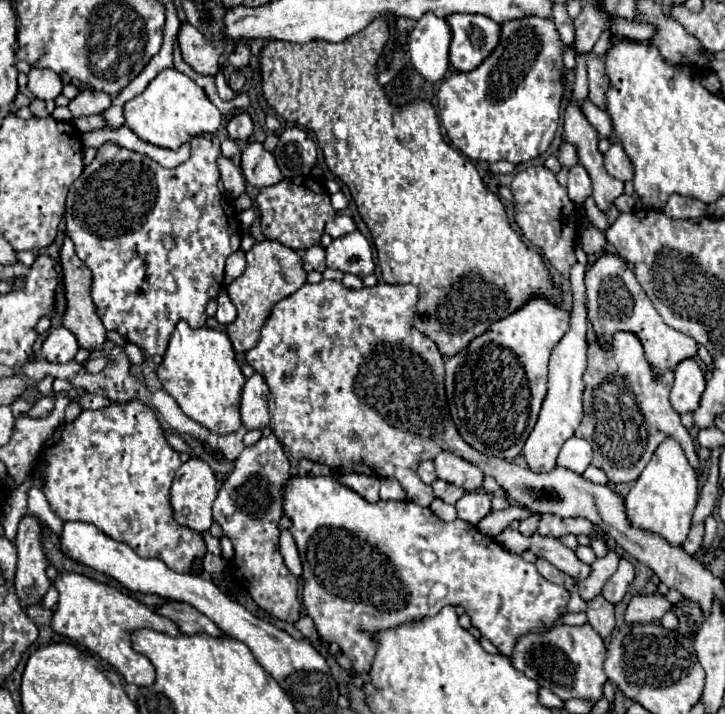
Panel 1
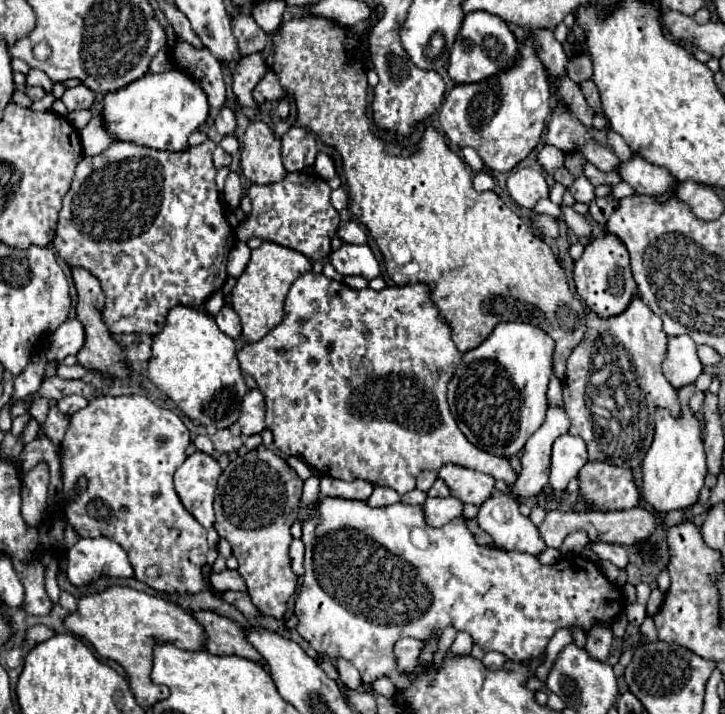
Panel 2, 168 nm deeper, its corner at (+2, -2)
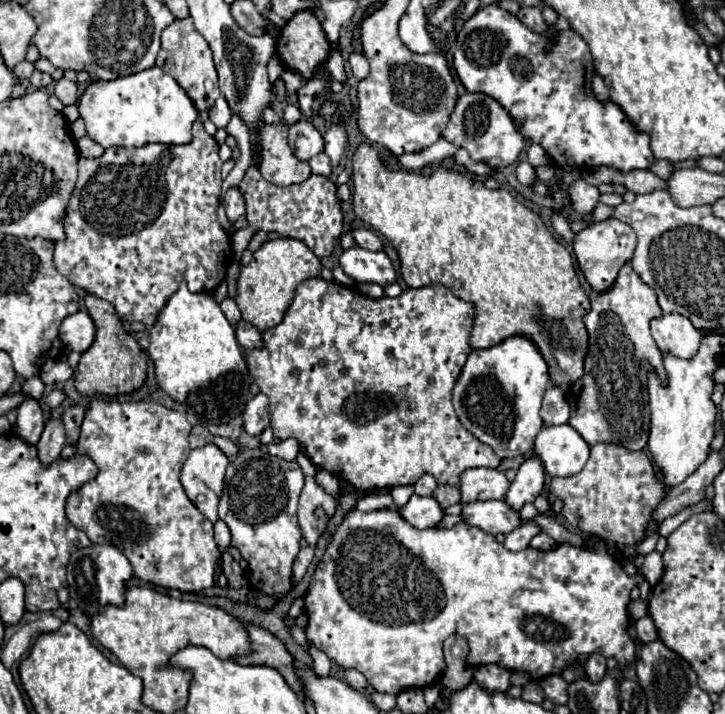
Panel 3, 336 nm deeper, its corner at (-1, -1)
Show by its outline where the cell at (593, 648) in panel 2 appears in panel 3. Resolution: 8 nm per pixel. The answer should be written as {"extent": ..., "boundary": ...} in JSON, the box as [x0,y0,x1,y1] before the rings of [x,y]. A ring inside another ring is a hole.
{"extent":[585,653,605,683],"boundary":[[[593,653],[587,663],[585,663],[585,673],[587,673],[587,679],[597,683],[605,677],[605,657],[599,655],[599,653]]]}

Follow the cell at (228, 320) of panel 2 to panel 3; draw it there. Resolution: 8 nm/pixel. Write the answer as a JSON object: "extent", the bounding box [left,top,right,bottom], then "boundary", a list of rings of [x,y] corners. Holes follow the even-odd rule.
{"extent":[235,321,263,349],"boundary":[[[241,321],[235,327],[235,333],[237,333],[237,341],[239,341],[241,347],[245,347],[245,349],[259,349],[259,347],[263,347],[261,331],[257,327],[249,325],[247,321]]]}

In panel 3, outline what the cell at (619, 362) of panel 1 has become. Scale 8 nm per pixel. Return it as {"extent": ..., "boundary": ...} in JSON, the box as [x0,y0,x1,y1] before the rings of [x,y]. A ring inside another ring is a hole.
{"extent":[569,263,665,451],"boundary":[[[625,263],[609,291],[597,293],[591,311],[583,317],[589,331],[589,353],[585,357],[585,375],[579,381],[579,395],[569,425],[595,445],[597,441],[625,445],[639,451],[647,447],[649,405],[647,405],[647,369],[655,367],[665,381],[663,357],[651,337],[649,321],[661,313],[655,289],[641,281],[629,263]]]}

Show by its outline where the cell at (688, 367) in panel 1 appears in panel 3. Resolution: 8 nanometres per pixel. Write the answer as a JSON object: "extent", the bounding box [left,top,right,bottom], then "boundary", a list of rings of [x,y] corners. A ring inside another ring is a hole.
{"extent":[651,313,701,357],"boundary":[[[663,313],[661,319],[651,319],[651,333],[659,349],[669,349],[675,357],[693,357],[701,341],[701,331],[681,313]]]}

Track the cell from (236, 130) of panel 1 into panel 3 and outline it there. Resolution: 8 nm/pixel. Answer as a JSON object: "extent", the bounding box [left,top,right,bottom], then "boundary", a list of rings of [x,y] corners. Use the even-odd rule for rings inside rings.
{"extent":[209,95,231,127],"boundary":[[[223,95],[217,97],[217,101],[213,103],[213,107],[209,109],[209,119],[217,125],[217,127],[225,127],[231,119],[231,111],[229,111],[229,105],[225,101]]]}

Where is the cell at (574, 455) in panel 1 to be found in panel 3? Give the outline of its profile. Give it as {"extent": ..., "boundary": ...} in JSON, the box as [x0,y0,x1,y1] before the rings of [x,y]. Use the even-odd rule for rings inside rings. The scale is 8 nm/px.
{"extent":[535,423,589,477],"boundary":[[[563,423],[539,431],[535,453],[551,477],[569,477],[579,473],[587,463],[589,445],[569,423]]]}

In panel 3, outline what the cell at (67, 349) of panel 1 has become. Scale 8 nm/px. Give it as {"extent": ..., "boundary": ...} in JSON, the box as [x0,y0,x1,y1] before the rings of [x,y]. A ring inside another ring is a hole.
{"extent":[59,311,95,353],"boundary":[[[77,311],[65,317],[59,329],[59,337],[67,351],[85,353],[95,339],[95,323],[87,311]]]}

